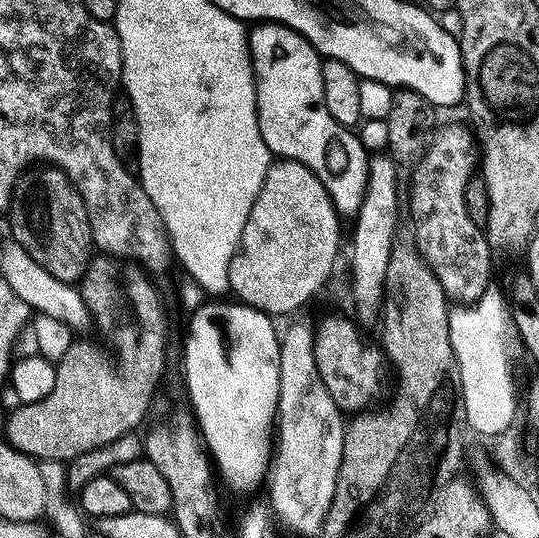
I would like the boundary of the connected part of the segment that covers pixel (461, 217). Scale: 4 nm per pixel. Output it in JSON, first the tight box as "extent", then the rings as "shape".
{"extent":[407,125,495,304],"shape":[[[468,125],[445,126],[439,130],[432,135],[429,145],[425,148],[425,154],[412,171],[413,187],[410,188],[409,194],[407,190],[407,214],[408,217],[409,214],[413,217],[412,237],[415,239],[416,248],[425,259],[425,263],[435,272],[439,284],[445,289],[446,298],[457,304],[476,304],[481,301],[483,295],[490,293],[489,281],[493,278],[495,257],[486,231],[477,226],[468,215],[465,200],[468,184],[479,170],[479,143]]]}

